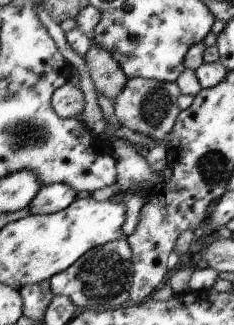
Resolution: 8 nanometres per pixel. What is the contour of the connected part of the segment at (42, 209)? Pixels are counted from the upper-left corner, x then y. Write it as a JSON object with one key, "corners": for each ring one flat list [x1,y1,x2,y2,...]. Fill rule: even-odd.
{"corners":[[66,184,41,185,27,205,31,215,48,215,63,210,75,200,76,192]]}

